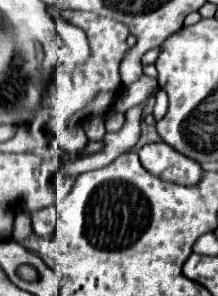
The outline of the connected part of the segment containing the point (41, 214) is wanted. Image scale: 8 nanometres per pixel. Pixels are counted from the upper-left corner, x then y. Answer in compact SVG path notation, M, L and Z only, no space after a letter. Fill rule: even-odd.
M55 205L31 213L31 221L33 221L33 231L35 231L35 235L39 235L39 237L53 235L53 233L55 233L55 219L57 219Z

